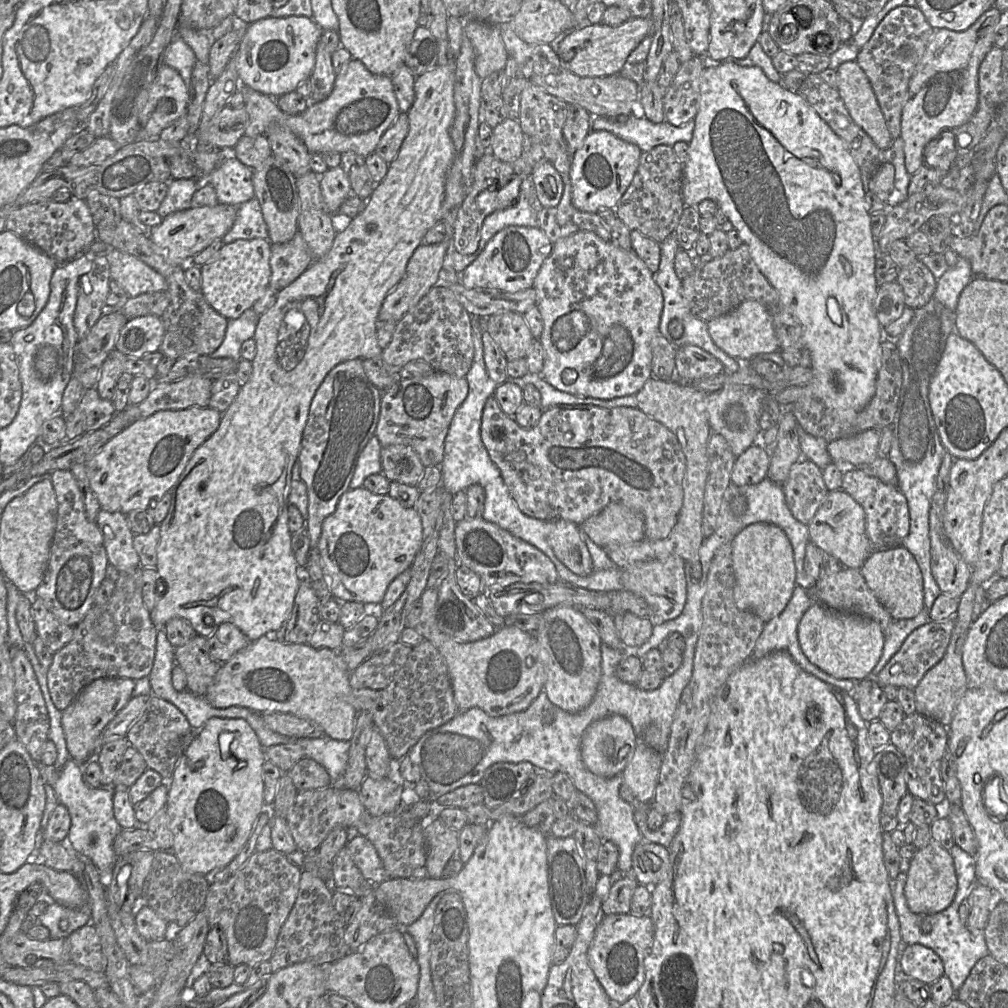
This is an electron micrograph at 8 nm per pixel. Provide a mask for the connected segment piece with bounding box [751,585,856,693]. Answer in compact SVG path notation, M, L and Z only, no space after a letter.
M796 585L793 591L793 595L783 612L765 624L765 627L755 644L751 659L760 659L776 651L785 651L790 654L793 660L807 673L819 678L820 680L830 685L835 686L838 689L851 693L855 688L856 681L853 681L851 679L837 679L828 675L827 673L816 667L814 664L812 664L805 656L800 647L797 633L798 626L803 615L813 605L813 603L813 596L811 596L808 591L806 591L802 587Z

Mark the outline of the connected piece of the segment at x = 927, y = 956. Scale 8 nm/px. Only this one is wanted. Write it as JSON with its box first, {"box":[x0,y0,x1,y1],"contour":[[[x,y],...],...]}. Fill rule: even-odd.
{"box":[900,944,944,985],"contour":[[[921,944],[907,945],[900,955],[900,973],[931,985],[944,975],[944,964],[932,949]]]}

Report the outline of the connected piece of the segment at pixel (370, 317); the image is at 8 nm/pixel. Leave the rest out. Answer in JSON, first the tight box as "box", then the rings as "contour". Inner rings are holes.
{"box":[149,16,465,642],"contour":[[[449,16],[447,23],[448,58],[446,65],[438,65],[415,79],[415,100],[408,111],[409,129],[395,159],[389,163],[384,179],[376,184],[375,189],[367,200],[364,209],[342,231],[336,232],[329,252],[322,258],[316,259],[291,284],[281,289],[274,304],[259,316],[254,333],[256,352],[251,361],[252,373],[248,381],[241,384],[238,394],[230,406],[221,414],[218,428],[192,454],[183,472],[170,489],[171,502],[169,511],[159,524],[160,540],[156,548],[157,563],[155,570],[159,577],[166,582],[166,591],[149,612],[150,619],[156,629],[163,629],[166,623],[175,617],[186,620],[197,635],[205,638],[211,636],[222,623],[236,626],[250,641],[254,642],[269,631],[277,631],[290,617],[295,596],[299,587],[296,574],[297,562],[291,549],[291,533],[288,527],[288,505],[291,488],[292,467],[298,457],[303,431],[308,419],[312,399],[328,374],[336,365],[352,359],[366,359],[381,357],[382,348],[377,341],[378,314],[387,296],[403,277],[410,257],[423,243],[426,232],[441,220],[441,208],[445,196],[445,183],[448,171],[454,160],[454,145],[450,136],[450,128],[454,120],[454,86],[456,60],[461,49],[465,21],[462,18]],[[205,616],[211,616],[212,624],[206,624]]]}

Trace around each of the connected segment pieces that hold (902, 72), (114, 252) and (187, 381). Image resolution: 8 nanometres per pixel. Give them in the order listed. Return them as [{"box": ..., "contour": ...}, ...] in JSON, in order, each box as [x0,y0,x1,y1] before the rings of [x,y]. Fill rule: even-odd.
[{"box":[856,6,934,140],"contour":[[[898,6],[878,24],[857,56],[856,61],[871,83],[893,140],[901,135],[902,111],[908,100],[909,82],[934,31],[917,6]]]},{"box":[105,249,167,297],"contour":[[[109,249],[105,257],[109,263],[111,280],[130,297],[167,291],[164,277],[136,257],[117,249]]]},{"box":[123,376,212,425],"contour":[[[187,376],[171,383],[159,383],[138,404],[128,404],[123,410],[125,425],[146,418],[160,410],[182,410],[191,406],[207,407],[211,396],[212,379]]]}]

